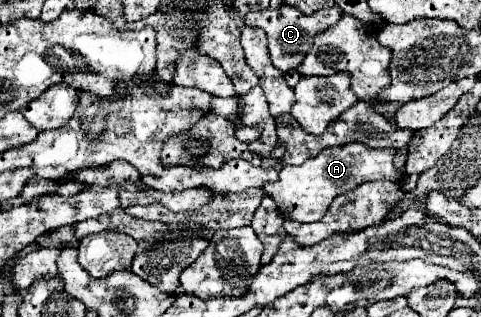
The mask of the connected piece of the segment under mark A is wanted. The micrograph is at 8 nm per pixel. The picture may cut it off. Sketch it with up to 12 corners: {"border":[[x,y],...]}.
{"border":[[358,142],[284,164],[264,190],[298,222],[370,180],[402,182],[396,150]]}

